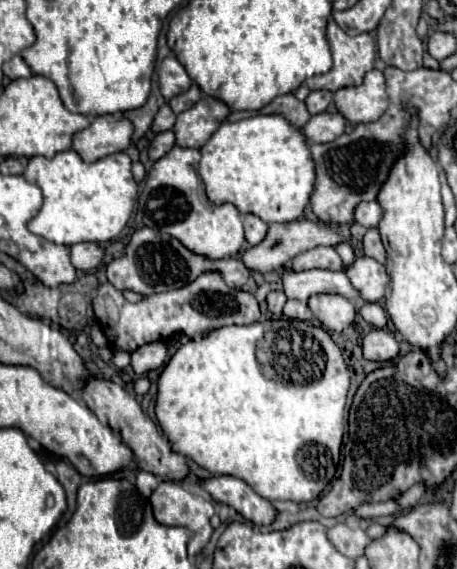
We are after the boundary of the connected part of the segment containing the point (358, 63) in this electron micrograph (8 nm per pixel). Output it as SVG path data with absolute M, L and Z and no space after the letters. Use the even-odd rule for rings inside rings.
M329 20L327 40L329 40L331 54L333 54L333 68L327 74L307 78L305 84L309 86L309 90L337 92L339 88L345 88L345 86L359 86L363 82L363 76L369 70L373 70L373 62L375 62L375 40L373 40L373 36L367 34L367 32L357 34L357 36L349 36L333 20Z

